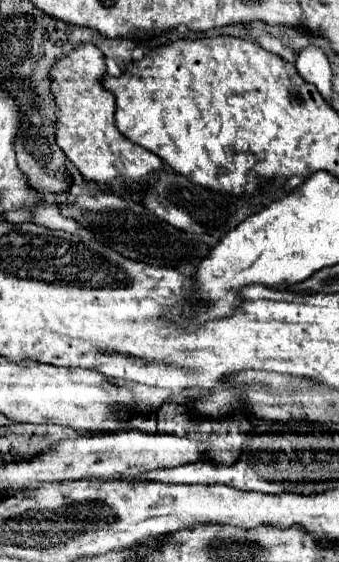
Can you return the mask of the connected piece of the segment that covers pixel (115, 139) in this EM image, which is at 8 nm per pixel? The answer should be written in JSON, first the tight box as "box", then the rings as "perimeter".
{"box":[50,45,164,193],"perimeter":[[[82,45],[70,53],[70,57],[64,57],[58,61],[58,65],[50,71],[52,81],[56,83],[58,91],[54,93],[56,105],[58,105],[58,127],[56,127],[56,143],[66,153],[66,157],[78,167],[82,177],[86,181],[94,181],[100,185],[114,185],[114,189],[122,189],[122,185],[130,185],[134,193],[138,191],[138,185],[150,177],[150,173],[156,173],[158,169],[164,169],[164,163],[160,157],[156,157],[152,151],[132,143],[126,139],[114,125],[114,107],[116,97],[104,89],[102,77],[106,75],[106,61],[100,49],[94,45]]]}

